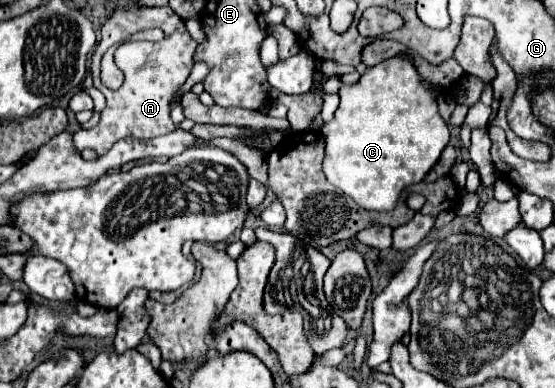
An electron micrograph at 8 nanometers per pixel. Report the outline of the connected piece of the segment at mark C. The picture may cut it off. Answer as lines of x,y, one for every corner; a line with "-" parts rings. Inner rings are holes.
399,57
387,59
371,69
353,85
339,89
341,105
335,119
325,123
321,133
327,143
323,171
329,183
349,195
359,207
367,211
395,209
405,187
425,181
427,173
439,161
441,151
449,143
449,127
437,111
437,101
429,89
419,83
419,75
409,61

